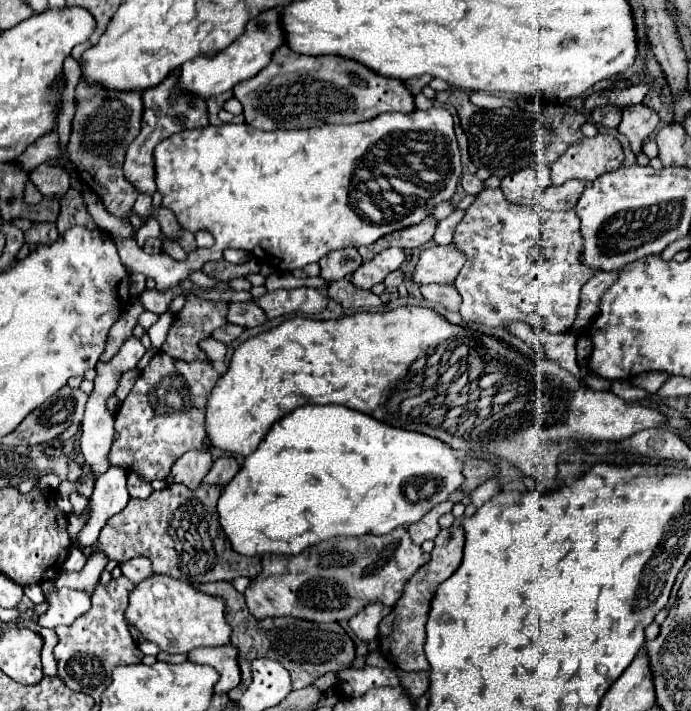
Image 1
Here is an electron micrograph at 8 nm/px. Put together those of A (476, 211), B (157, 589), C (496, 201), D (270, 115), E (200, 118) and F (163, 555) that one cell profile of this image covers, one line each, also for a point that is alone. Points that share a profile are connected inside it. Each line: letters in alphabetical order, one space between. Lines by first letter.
A C
B
D
E
F

